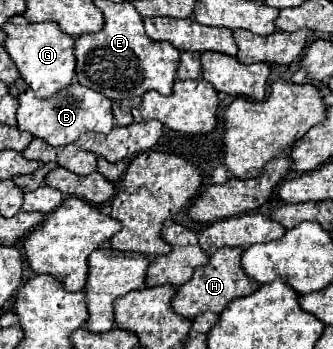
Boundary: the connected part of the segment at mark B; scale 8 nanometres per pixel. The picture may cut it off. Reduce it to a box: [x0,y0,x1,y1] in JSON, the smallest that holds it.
[18,83,114,147]

